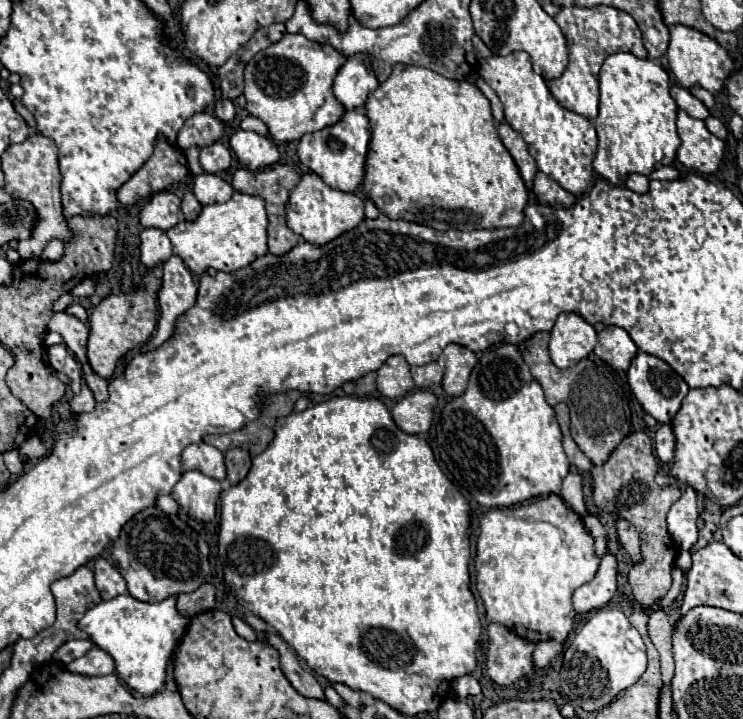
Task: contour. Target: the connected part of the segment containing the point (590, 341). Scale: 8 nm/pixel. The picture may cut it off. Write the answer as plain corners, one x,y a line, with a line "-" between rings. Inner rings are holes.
561,314
551,330
549,356
557,368
571,368
587,358
597,344
597,332
579,314

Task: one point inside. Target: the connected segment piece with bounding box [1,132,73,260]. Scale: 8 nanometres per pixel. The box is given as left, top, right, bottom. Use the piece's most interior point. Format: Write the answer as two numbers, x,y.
31,171

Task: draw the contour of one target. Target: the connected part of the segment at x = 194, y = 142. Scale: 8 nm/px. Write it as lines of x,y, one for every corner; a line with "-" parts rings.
207,112
195,114
181,128
181,134
179,134
181,138
177,138
177,144
181,148
209,146
211,142
215,142
223,136
223,128
225,128
225,124
217,116
207,114

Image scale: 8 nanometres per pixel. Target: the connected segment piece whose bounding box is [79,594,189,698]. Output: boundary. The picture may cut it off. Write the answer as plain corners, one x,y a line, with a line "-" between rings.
129,594
99,602
79,620
79,628
87,632
89,640
115,660
115,672
119,674
119,678
145,698
157,694
163,688
165,668
171,660
175,642
177,638
181,638
181,632
185,632
187,624
189,620
179,616
173,596
159,604
149,604
139,602

